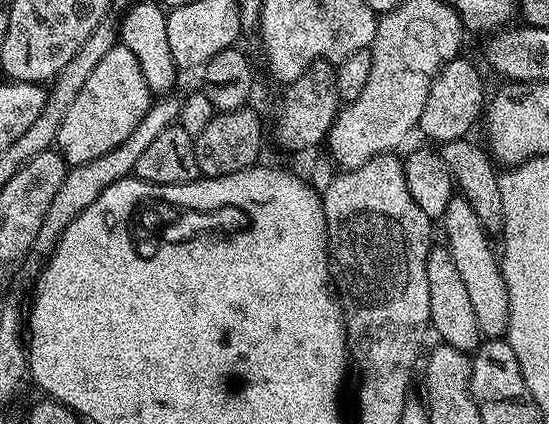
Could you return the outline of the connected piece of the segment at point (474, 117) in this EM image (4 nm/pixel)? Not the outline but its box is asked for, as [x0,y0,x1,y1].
[417,56,488,144]

